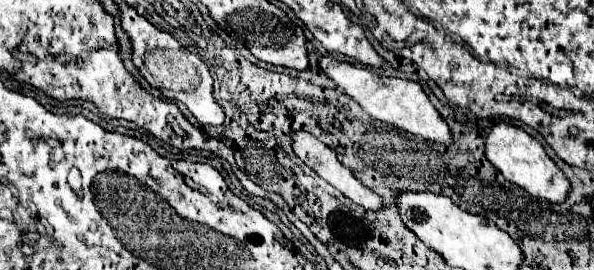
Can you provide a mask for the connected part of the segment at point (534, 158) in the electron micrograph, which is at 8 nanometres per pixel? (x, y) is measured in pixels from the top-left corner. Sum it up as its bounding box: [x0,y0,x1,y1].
[485,121,571,203]

